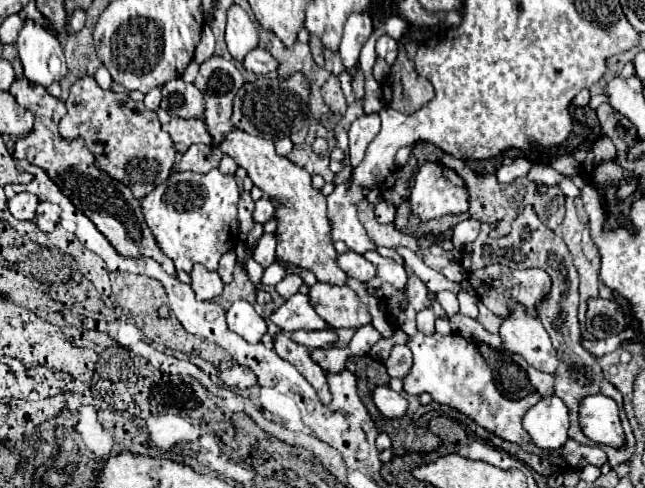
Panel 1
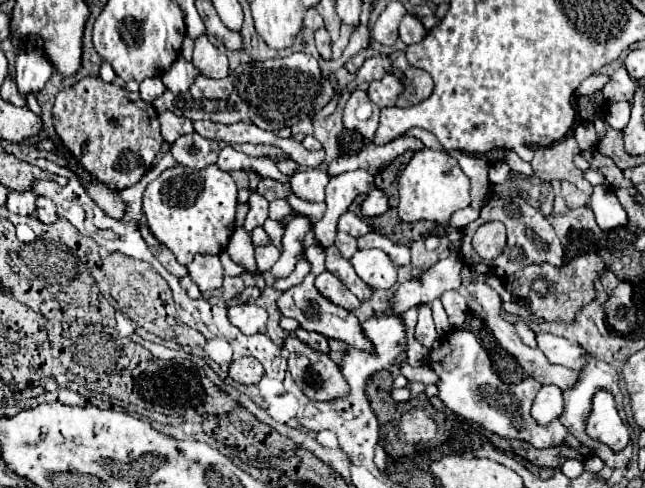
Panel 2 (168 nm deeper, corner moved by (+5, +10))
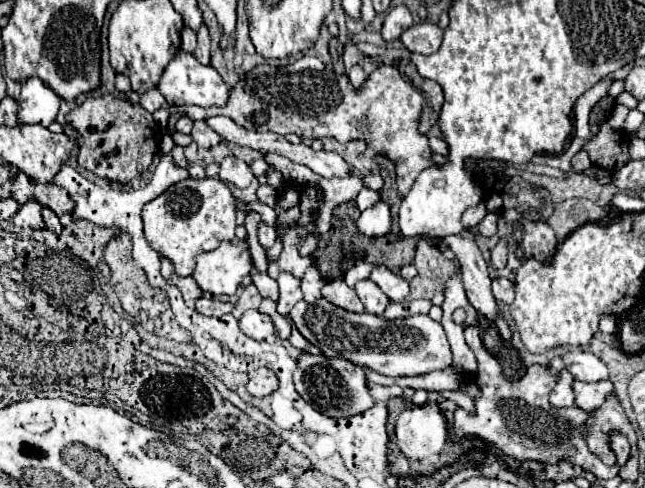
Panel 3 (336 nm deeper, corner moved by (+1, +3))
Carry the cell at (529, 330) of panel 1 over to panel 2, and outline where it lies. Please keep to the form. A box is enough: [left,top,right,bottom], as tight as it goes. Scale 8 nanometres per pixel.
[537,333,585,369]

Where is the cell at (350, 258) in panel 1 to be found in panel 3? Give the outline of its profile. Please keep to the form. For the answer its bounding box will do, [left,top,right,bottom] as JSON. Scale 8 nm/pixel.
[369,266,409,302]

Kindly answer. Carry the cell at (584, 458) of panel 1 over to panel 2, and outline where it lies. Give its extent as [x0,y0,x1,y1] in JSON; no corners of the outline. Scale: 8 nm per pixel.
[429,329,579,449]

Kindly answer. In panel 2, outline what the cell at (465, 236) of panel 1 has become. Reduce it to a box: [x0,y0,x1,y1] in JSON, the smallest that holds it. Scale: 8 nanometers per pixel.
[449,207,479,231]

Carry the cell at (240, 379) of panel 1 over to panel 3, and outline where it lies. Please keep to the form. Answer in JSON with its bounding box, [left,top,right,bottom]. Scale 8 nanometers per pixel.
[247,368,279,398]

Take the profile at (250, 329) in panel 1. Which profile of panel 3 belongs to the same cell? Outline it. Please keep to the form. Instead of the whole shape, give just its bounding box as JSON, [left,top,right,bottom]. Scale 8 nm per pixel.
[239,310,275,340]

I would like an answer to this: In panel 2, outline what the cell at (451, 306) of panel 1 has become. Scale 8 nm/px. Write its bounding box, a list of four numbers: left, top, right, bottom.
[441,291,467,329]

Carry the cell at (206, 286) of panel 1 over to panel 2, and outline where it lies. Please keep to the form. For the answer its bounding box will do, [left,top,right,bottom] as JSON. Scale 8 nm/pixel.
[187,255,223,293]

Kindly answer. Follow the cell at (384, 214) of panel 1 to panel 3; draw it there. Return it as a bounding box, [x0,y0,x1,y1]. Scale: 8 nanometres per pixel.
[355,202,391,238]

